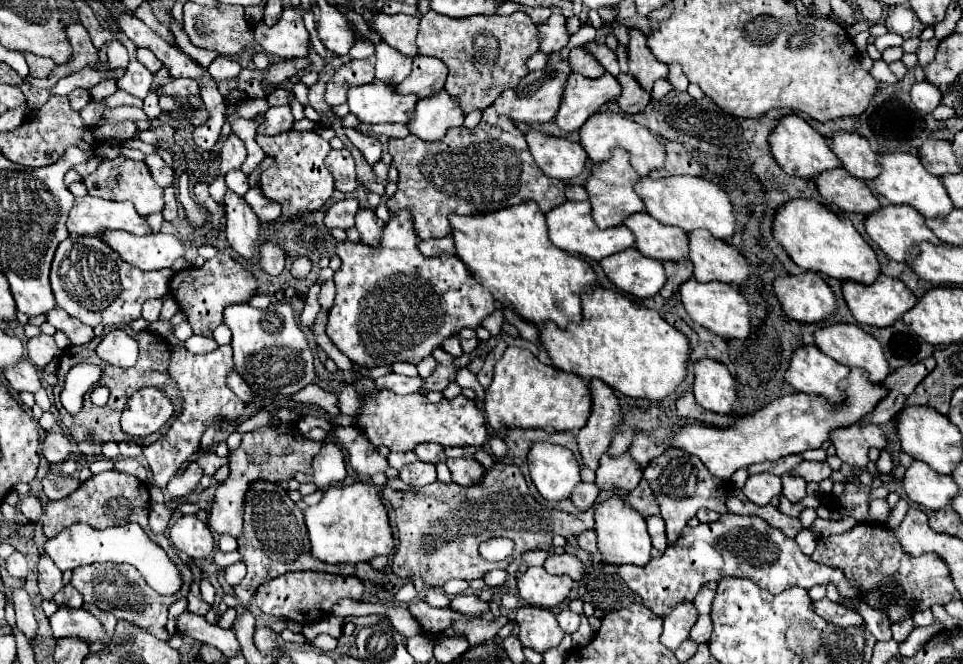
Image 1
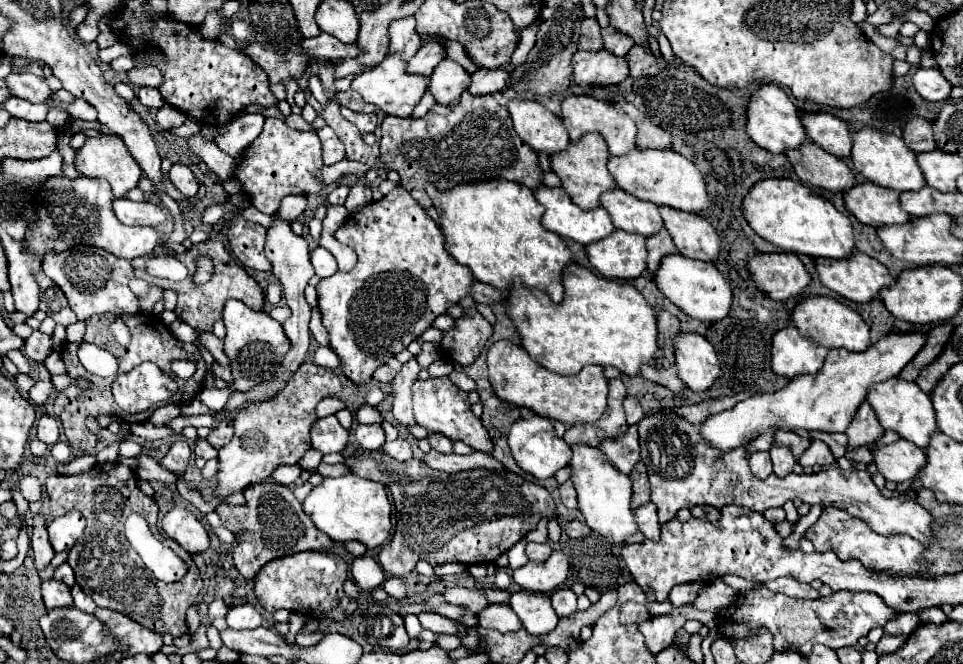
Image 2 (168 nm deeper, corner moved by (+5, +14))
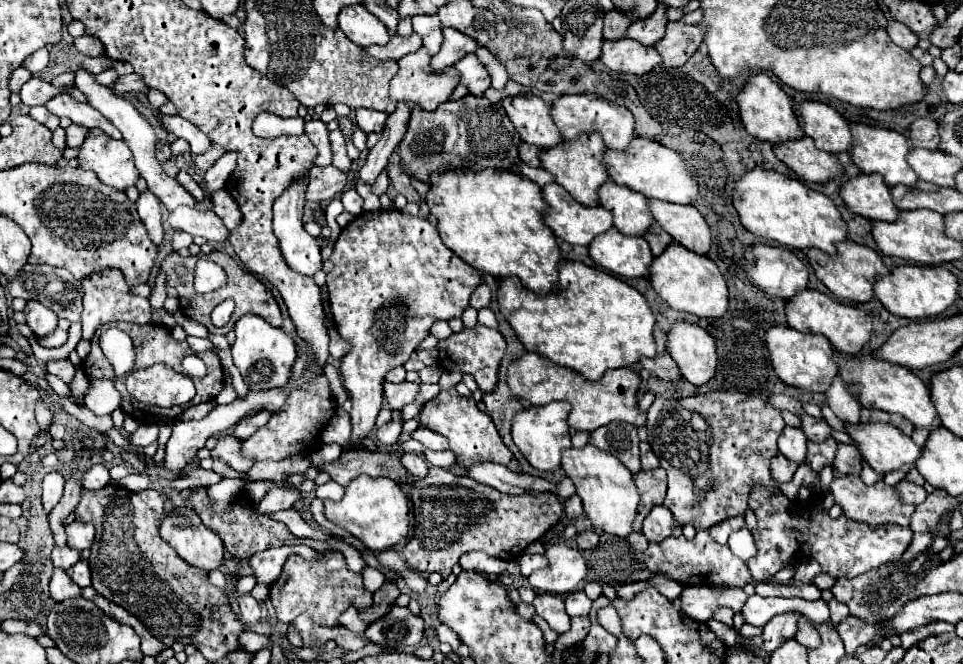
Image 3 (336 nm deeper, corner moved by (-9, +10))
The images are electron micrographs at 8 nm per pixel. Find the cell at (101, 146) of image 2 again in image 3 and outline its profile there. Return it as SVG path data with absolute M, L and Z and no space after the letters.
M90 129L78 153L78 161L82 169L94 171L102 183L118 191L134 187L140 179L140 173L134 165L134 157L126 141L116 141L100 129Z

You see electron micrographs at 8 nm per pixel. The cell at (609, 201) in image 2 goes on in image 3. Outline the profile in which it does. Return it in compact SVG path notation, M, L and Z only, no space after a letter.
M614 181L600 189L600 205L614 215L614 227L624 235L642 237L654 223L648 199L642 197L642 193L616 185Z

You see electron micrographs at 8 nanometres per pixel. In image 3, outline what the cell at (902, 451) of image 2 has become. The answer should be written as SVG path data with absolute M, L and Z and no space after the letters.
M860 423L846 425L848 435L856 441L860 455L870 463L870 467L886 475L898 471L904 465L914 467L918 457L922 457L922 447L918 447L908 435L888 423Z

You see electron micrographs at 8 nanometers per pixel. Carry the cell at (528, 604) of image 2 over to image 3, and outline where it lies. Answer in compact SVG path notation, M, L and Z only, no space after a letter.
M538 593L532 605L536 609L536 615L540 615L558 635L570 629L570 617L564 611L564 599L560 595Z

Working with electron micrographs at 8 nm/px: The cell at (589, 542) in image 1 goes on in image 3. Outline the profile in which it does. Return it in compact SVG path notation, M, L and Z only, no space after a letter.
M582 531L576 535L576 545L580 549L594 549L598 545L598 535L594 531Z

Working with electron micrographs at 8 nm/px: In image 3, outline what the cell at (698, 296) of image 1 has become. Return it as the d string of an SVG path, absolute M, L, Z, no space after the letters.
M672 243L662 257L654 257L650 265L650 281L656 293L676 311L686 311L696 317L722 317L728 311L728 285L724 275L708 257L696 255L686 247Z

